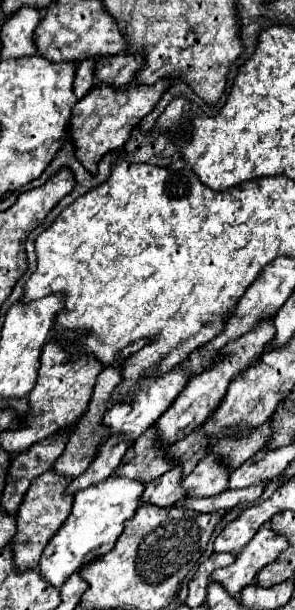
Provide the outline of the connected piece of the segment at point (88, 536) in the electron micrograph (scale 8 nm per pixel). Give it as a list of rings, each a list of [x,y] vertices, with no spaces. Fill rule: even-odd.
[[[110,476],[86,490],[80,490],[74,496],[72,514],[66,518],[62,528],[48,542],[48,546],[40,558],[40,564],[38,564],[40,574],[54,588],[60,588],[72,572],[76,572],[84,564],[100,558],[102,554],[110,552],[114,548],[116,540],[120,538],[126,520],[130,520],[136,514],[144,488],[146,488],[146,482]]]

